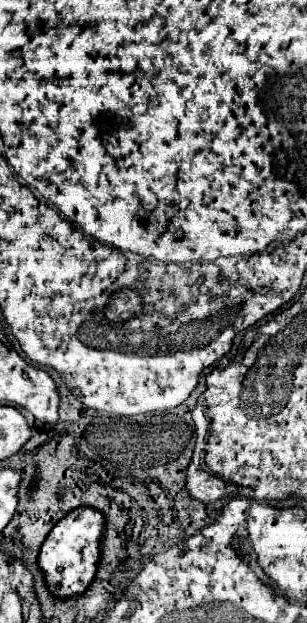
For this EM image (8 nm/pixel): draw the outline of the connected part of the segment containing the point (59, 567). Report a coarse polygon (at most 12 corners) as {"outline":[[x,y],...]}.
{"outline":[[76,508],[44,540],[38,566],[52,596],[94,580],[104,518]]}

